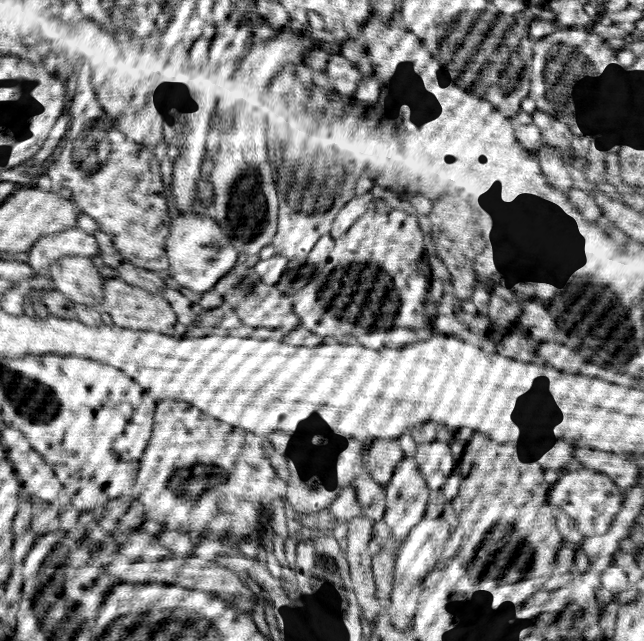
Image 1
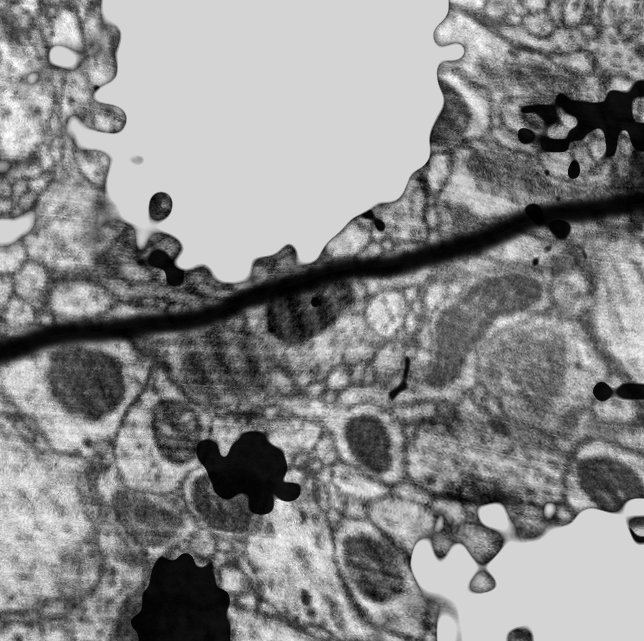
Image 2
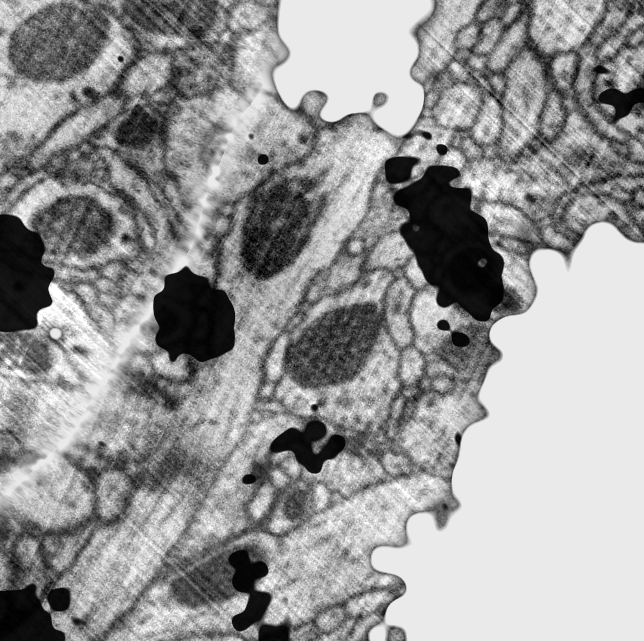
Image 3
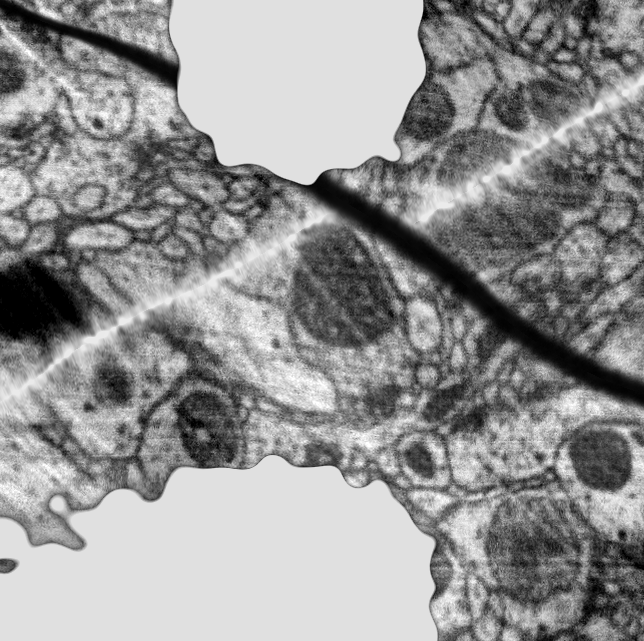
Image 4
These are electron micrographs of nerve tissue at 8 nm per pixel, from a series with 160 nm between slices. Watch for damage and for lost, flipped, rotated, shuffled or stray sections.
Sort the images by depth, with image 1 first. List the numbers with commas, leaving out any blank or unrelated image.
1, 3, 2, 4

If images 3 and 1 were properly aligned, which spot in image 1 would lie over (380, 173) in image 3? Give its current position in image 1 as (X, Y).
(178, 336)

